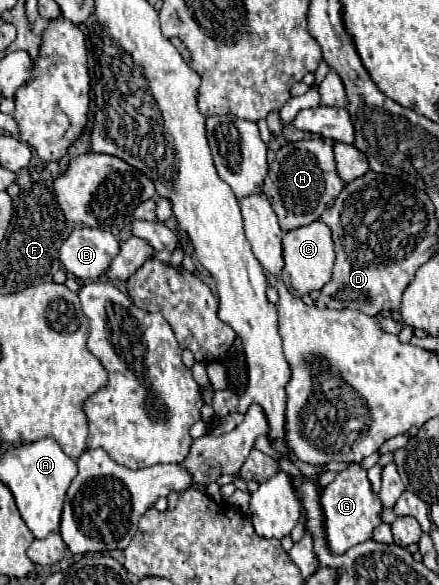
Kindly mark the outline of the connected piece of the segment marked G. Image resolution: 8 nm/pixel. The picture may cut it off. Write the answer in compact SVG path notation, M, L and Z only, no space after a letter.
M352 463L350 469L338 473L336 479L322 489L320 507L324 513L326 545L332 555L344 555L350 547L368 541L372 537L372 531L382 523L380 519L382 503L378 495L372 491L366 471L358 463Z

